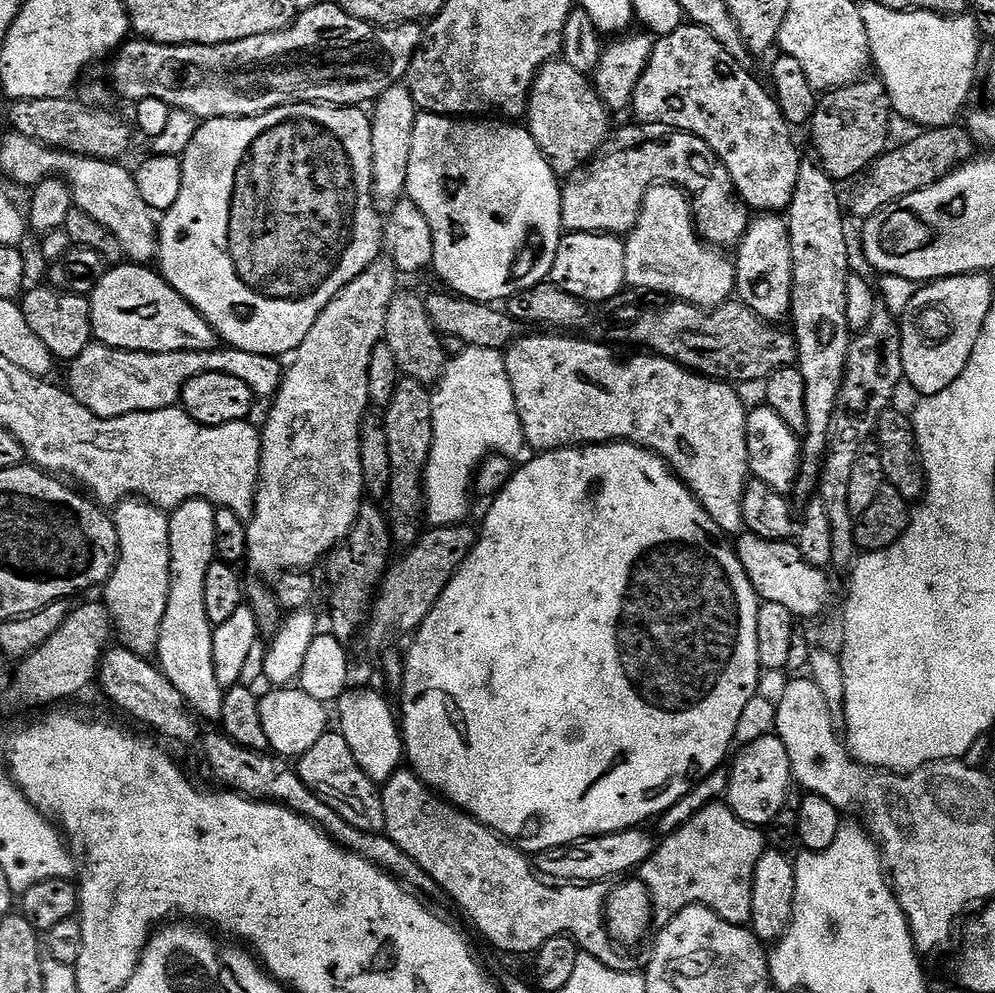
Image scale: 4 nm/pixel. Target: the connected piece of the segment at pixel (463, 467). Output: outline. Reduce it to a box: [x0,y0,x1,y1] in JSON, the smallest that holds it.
[424,347,526,528]

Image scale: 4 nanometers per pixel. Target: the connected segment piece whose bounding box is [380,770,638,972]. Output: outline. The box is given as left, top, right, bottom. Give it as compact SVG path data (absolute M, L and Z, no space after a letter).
M399 770L382 784L380 794L384 807L384 832L400 847L430 878L434 878L437 889L445 892L466 915L472 924L500 952L513 952L516 956L535 954L546 942L555 936L570 936L587 955L598 958L610 970L619 972L637 971L636 960L631 951L625 950L606 938L604 928L604 908L606 888L603 883L581 884L564 882L557 886L541 878L534 871L534 864L515 844L497 836L485 824L478 823L466 812L461 812L454 804L449 804L443 796L432 791L415 772Z

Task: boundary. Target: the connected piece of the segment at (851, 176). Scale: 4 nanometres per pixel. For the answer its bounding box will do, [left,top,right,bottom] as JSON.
[810,78,894,182]

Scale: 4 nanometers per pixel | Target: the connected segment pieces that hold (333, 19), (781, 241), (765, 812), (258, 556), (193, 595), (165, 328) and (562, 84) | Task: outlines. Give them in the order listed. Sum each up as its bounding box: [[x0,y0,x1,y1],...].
[[110,2,421,122],[734,214,792,322],[728,734,794,826],[246,258,398,574],[154,500,226,722],[90,262,217,352],[526,58,610,177]]

